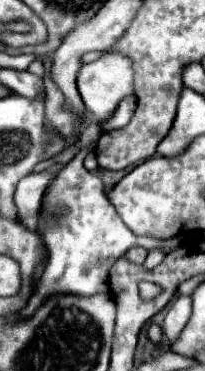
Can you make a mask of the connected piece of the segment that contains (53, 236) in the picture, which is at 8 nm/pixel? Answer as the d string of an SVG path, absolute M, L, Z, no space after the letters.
M93 143L89 147L83 147L69 163L57 173L57 177L49 183L49 189L45 191L43 203L47 205L47 211L61 211L57 221L47 221L45 225L45 245L49 249L49 263L47 273L43 273L43 279L39 281L39 289L29 299L27 309L23 309L23 317L29 315L33 309L39 307L39 303L49 297L49 293L75 293L75 295L95 295L101 291L109 291L107 275L109 267L125 255L131 247L141 246L148 251L160 248L166 253L177 248L182 238L173 237L160 240L151 237L137 237L131 233L131 229L121 221L115 207L107 201L103 191L103 181L89 173L83 167L83 159L93 151Z

